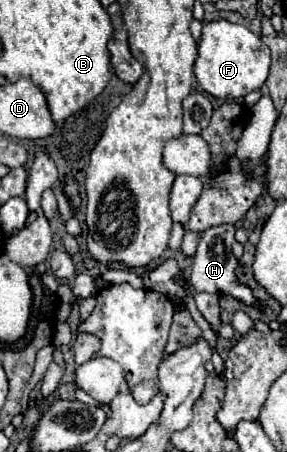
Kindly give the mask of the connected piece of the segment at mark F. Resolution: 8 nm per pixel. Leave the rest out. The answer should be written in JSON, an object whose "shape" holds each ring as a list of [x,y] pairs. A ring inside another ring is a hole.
{"shape":[[[215,20],[203,24],[201,40],[197,44],[195,78],[207,94],[223,102],[239,100],[247,92],[259,90],[267,82],[269,66],[271,66],[269,46],[263,44],[263,40],[257,34],[253,34],[247,26],[233,24],[227,20]]]}

